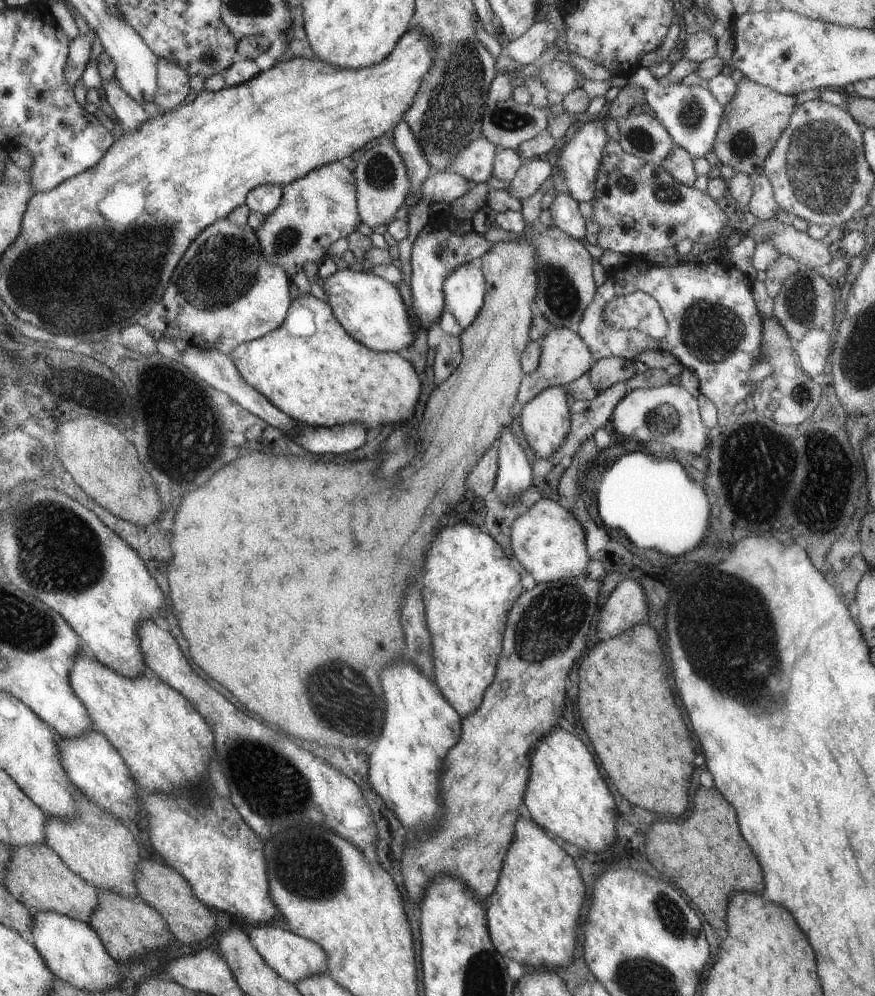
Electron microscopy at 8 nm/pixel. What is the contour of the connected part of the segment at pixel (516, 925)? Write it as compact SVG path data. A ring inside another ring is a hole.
M517 819L514 839L505 855L497 888L488 894L489 903L488 932L492 944L501 956L514 960L532 969L565 968L569 965L573 954L573 938L575 924L579 916L579 906L583 900L583 884L579 880L577 868L573 860L545 834L540 825L532 820Z

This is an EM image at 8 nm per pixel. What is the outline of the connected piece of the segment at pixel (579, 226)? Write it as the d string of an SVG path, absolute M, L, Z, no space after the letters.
M565 192L556 193L548 207L554 226L571 236L573 240L584 239L585 220L580 214L579 202Z

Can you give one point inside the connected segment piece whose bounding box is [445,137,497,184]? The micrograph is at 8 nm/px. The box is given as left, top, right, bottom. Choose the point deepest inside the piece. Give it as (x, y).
(474, 163)

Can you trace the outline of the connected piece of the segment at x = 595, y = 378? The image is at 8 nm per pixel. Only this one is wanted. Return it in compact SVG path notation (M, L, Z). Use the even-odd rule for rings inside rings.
M615 356L595 360L596 363L588 370L592 384L599 392L609 388L616 382L626 381L635 375L634 361Z

